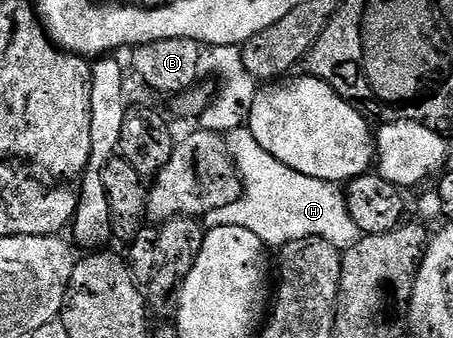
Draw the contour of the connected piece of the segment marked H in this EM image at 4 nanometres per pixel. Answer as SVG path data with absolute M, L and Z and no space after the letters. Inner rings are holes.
M247 128L228 132L226 141L230 156L236 162L236 171L240 173L240 181L244 183L244 191L234 204L226 204L226 208L218 208L214 212L203 215L202 225L205 231L223 226L250 228L250 232L254 232L260 238L270 242L272 238L271 245L276 248L290 244L294 240L321 238L334 244L341 252L351 248L361 238L358 224L354 224L354 216L350 216L345 191L339 185L303 175L301 172L296 172L294 168L287 167L266 152Z

